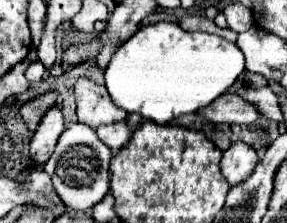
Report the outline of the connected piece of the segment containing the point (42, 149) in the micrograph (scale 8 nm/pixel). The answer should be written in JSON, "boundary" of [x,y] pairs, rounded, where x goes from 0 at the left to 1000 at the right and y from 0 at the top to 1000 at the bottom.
{"boundary":[[[188,475],[153,538],[139,547],[132,583],[118,592],[111,628],[105,628],[105,717],[132,744],[153,744],[167,726],[167,709],[188,682],[195,628],[209,610],[209,592],[223,583],[223,547],[216,547],[216,502],[202,475]]]}

